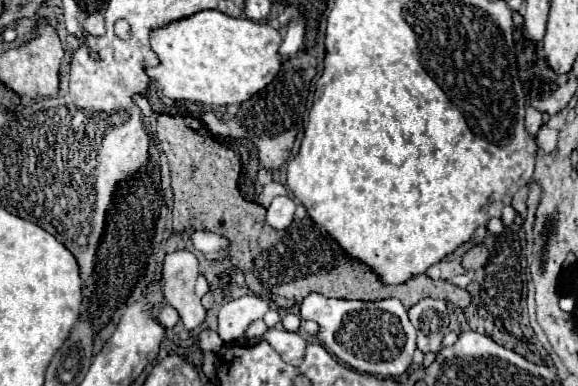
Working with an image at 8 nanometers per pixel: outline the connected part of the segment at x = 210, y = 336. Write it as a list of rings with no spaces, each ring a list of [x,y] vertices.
[[[201,331],[199,335],[199,347],[203,351],[219,351],[223,347],[223,341],[219,339],[219,335],[215,331]]]

